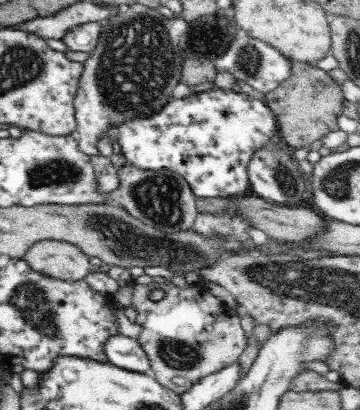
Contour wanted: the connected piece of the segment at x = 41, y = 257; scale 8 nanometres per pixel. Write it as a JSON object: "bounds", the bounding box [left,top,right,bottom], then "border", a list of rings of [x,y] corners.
{"bounds":[23,241,93,281],"border":[[[64,241],[37,242],[23,260],[41,274],[71,281],[86,279],[93,268],[89,256],[78,245]]]}

